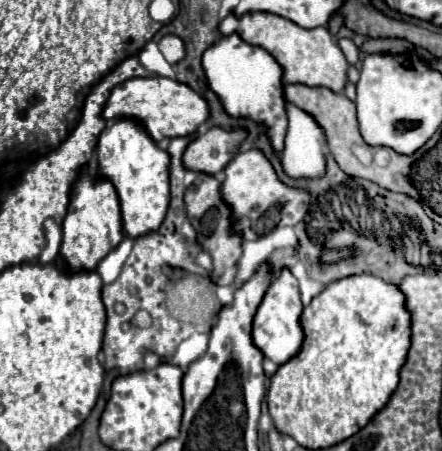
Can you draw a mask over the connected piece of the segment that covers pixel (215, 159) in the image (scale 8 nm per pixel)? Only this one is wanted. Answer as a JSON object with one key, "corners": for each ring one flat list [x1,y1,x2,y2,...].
{"corners":[[213,126,187,146,183,154,183,166,193,172,215,176,235,156,237,146,243,142,243,138,245,138,245,132,241,130,227,132]]}

